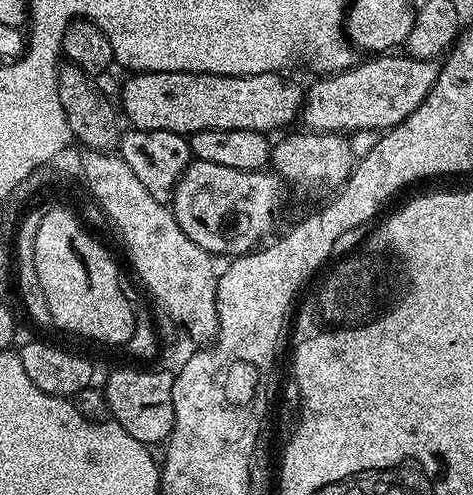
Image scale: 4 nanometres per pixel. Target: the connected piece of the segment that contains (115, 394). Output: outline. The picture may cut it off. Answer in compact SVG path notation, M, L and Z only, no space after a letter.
M115 369L107 377L105 392L107 412L110 420L115 421L133 439L145 446L166 442L173 431L175 412L173 411L174 376L167 373L142 373L139 369Z

